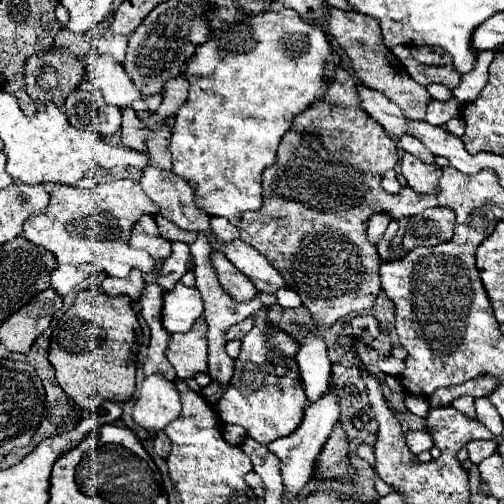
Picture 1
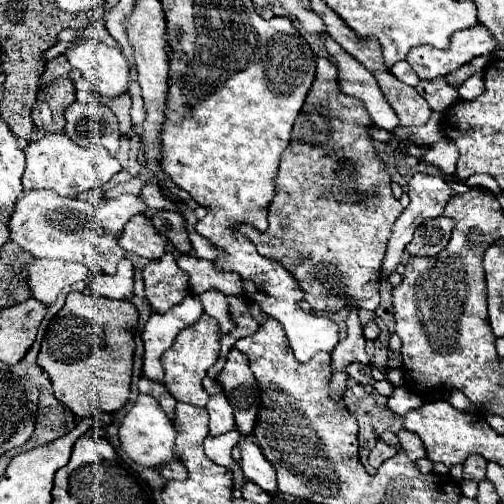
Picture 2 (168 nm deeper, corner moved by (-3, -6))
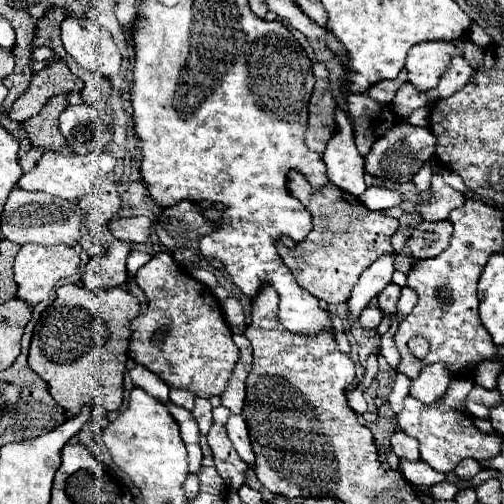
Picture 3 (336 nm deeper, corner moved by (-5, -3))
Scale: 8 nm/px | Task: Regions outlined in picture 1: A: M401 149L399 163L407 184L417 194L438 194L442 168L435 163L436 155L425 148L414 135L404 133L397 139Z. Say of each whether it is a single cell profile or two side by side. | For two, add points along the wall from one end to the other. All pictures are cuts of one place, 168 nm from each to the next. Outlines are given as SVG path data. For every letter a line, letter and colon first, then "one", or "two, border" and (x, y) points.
A: two, border (401, 151), (408, 151), (420, 160), (434, 163)

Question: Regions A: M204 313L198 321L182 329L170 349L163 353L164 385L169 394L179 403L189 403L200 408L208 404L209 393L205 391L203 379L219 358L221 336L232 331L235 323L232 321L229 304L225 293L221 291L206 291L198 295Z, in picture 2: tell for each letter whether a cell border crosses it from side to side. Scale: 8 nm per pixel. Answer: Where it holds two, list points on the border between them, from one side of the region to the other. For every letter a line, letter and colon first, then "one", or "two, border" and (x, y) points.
A: two, border (204, 312), (216, 321), (221, 335)

